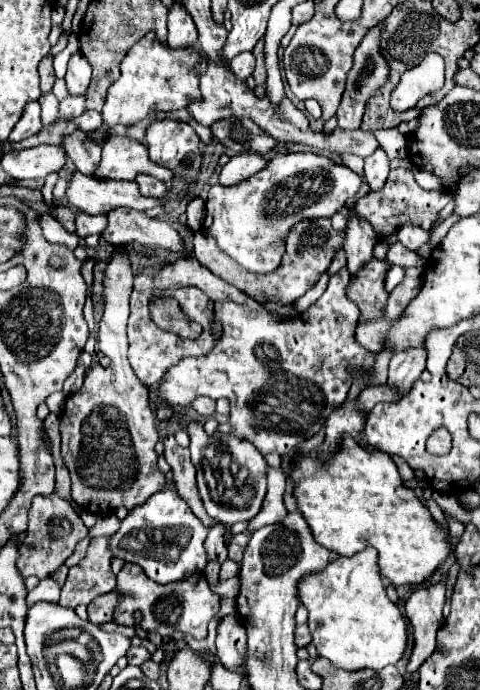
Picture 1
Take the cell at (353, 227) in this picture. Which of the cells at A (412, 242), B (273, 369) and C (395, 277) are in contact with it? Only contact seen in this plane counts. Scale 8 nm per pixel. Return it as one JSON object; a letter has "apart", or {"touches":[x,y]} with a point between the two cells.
{"A":"apart","B":{"touches":[348,271]},"C":"apart"}

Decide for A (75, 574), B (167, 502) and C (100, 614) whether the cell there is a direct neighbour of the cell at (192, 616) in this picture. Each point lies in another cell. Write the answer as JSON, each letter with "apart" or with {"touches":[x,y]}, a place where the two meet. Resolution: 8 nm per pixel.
{"A":{"touches":[115,582]},"B":{"touches":[154,579]},"C":{"touches":[116,604]}}

